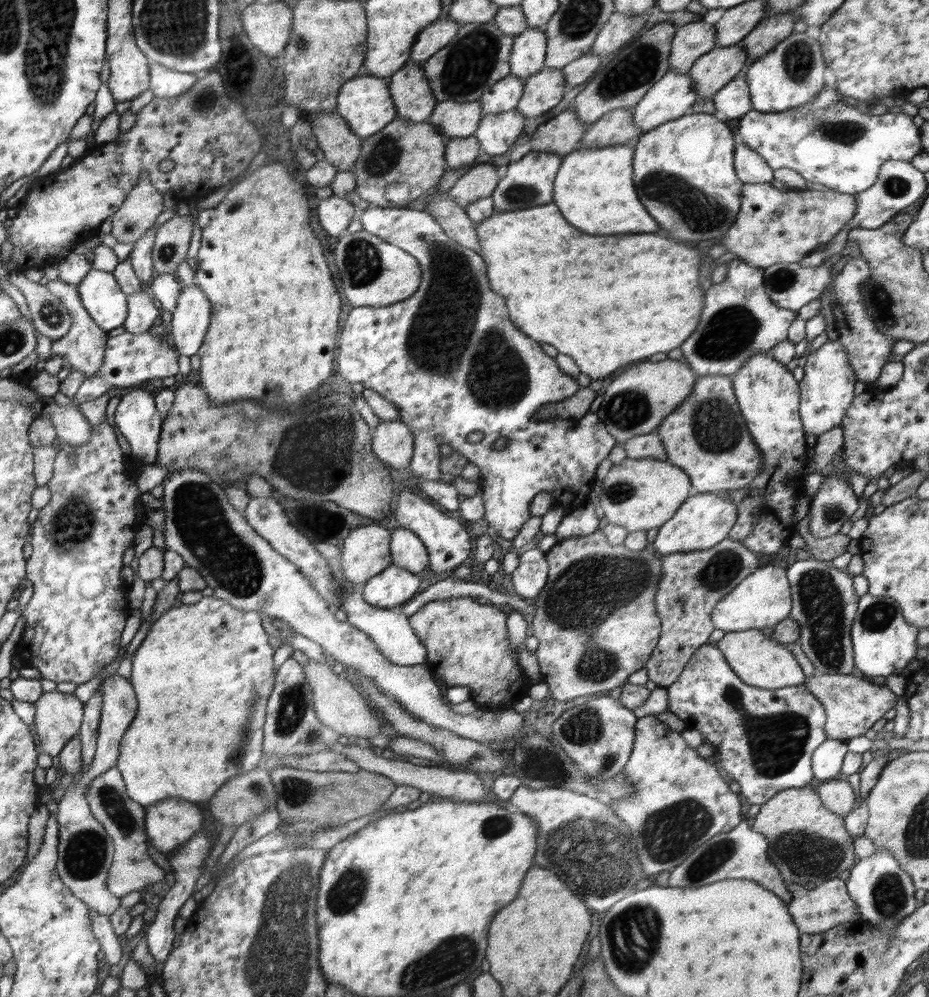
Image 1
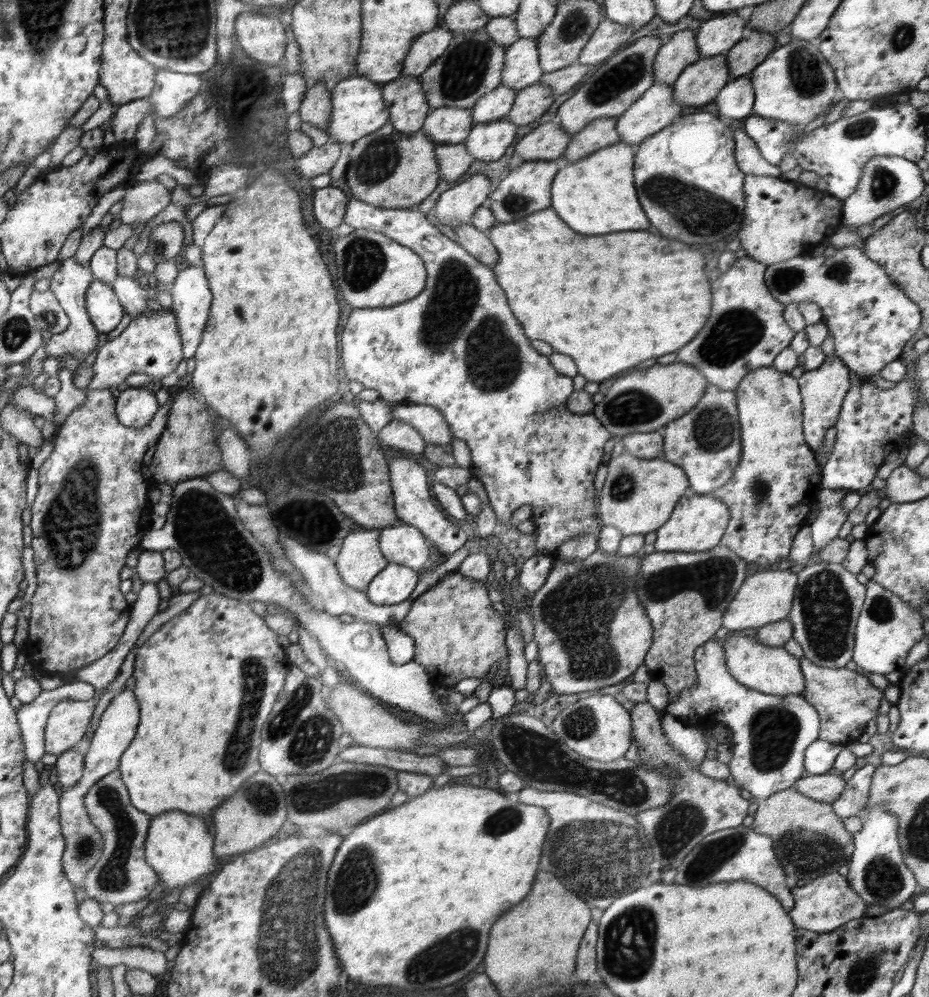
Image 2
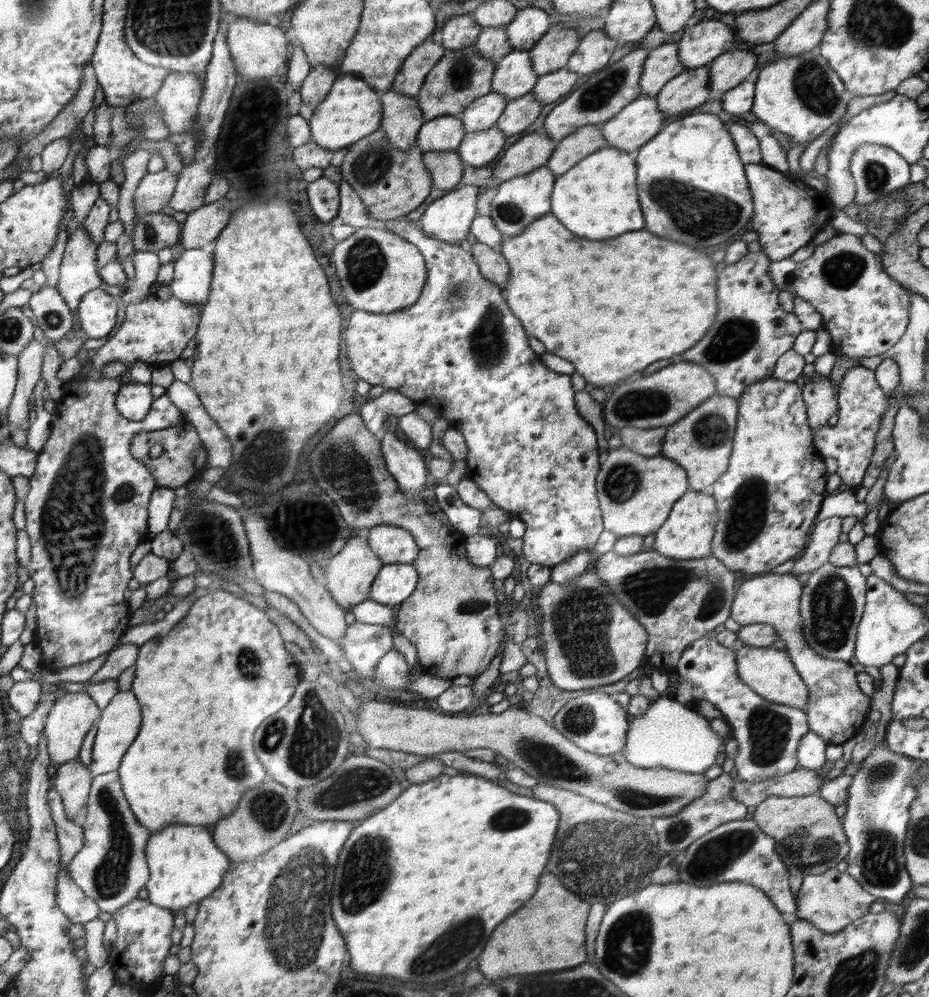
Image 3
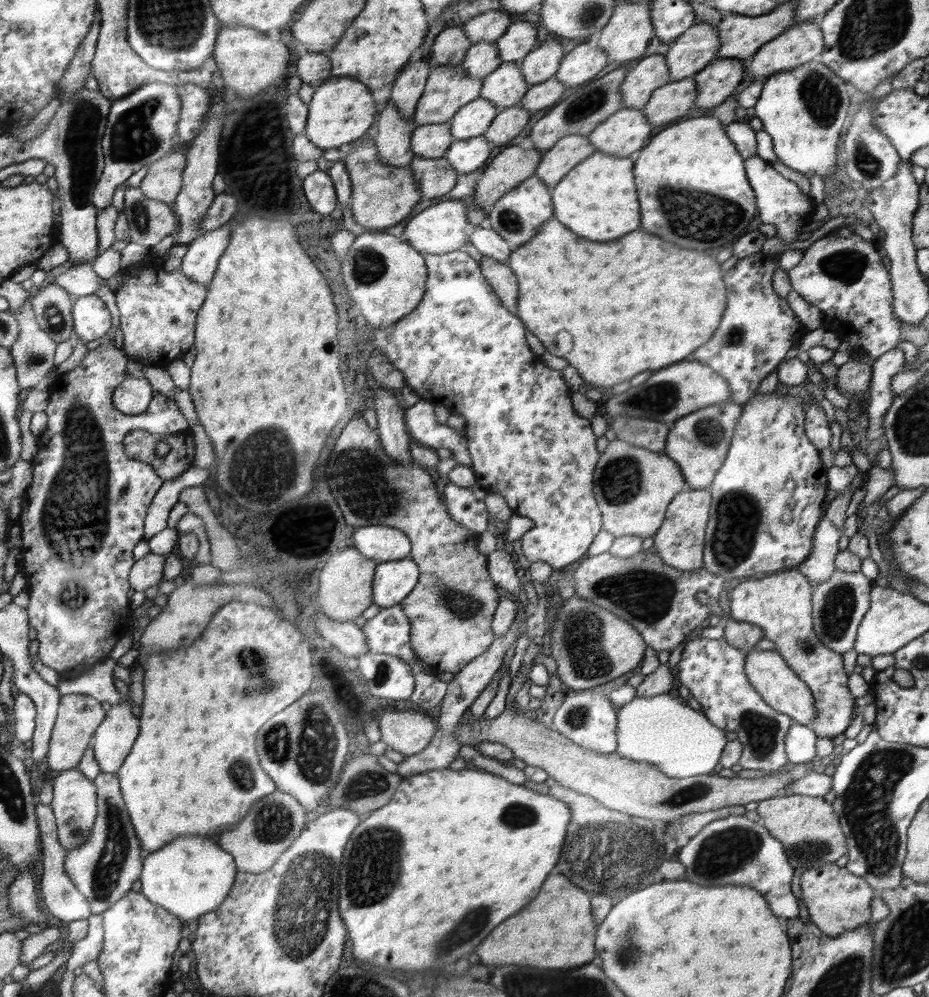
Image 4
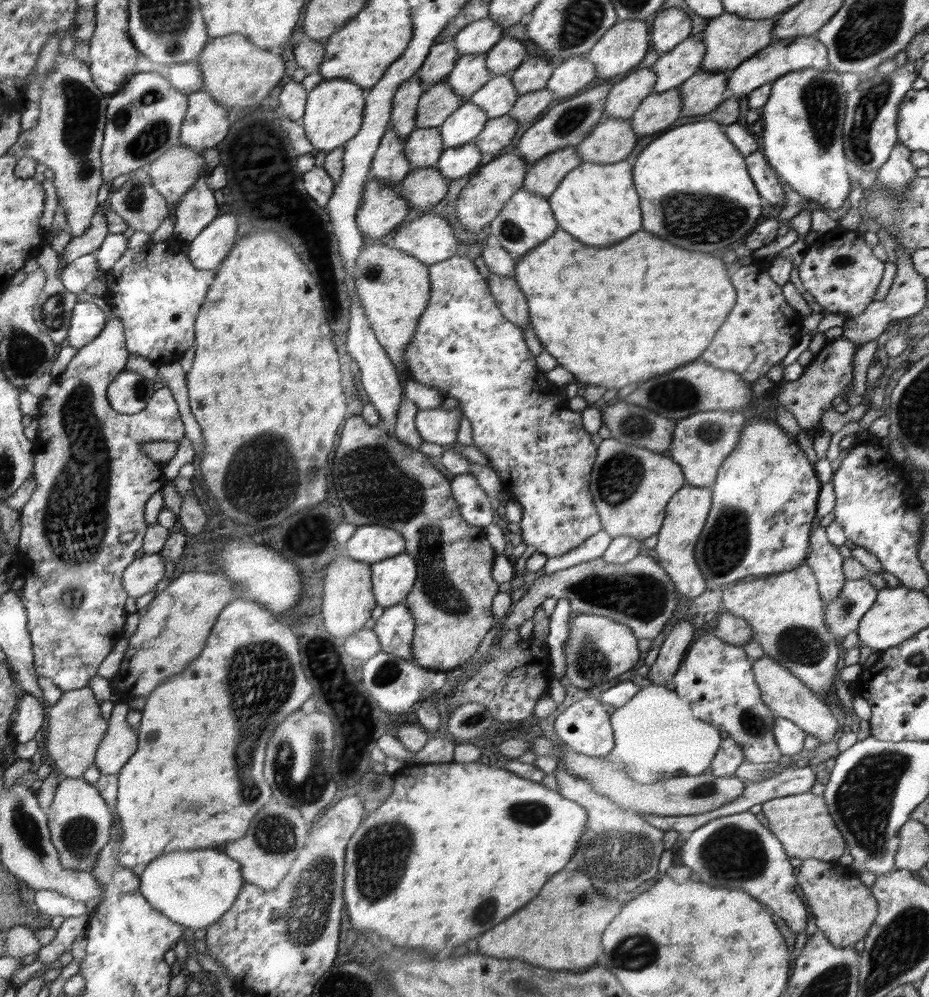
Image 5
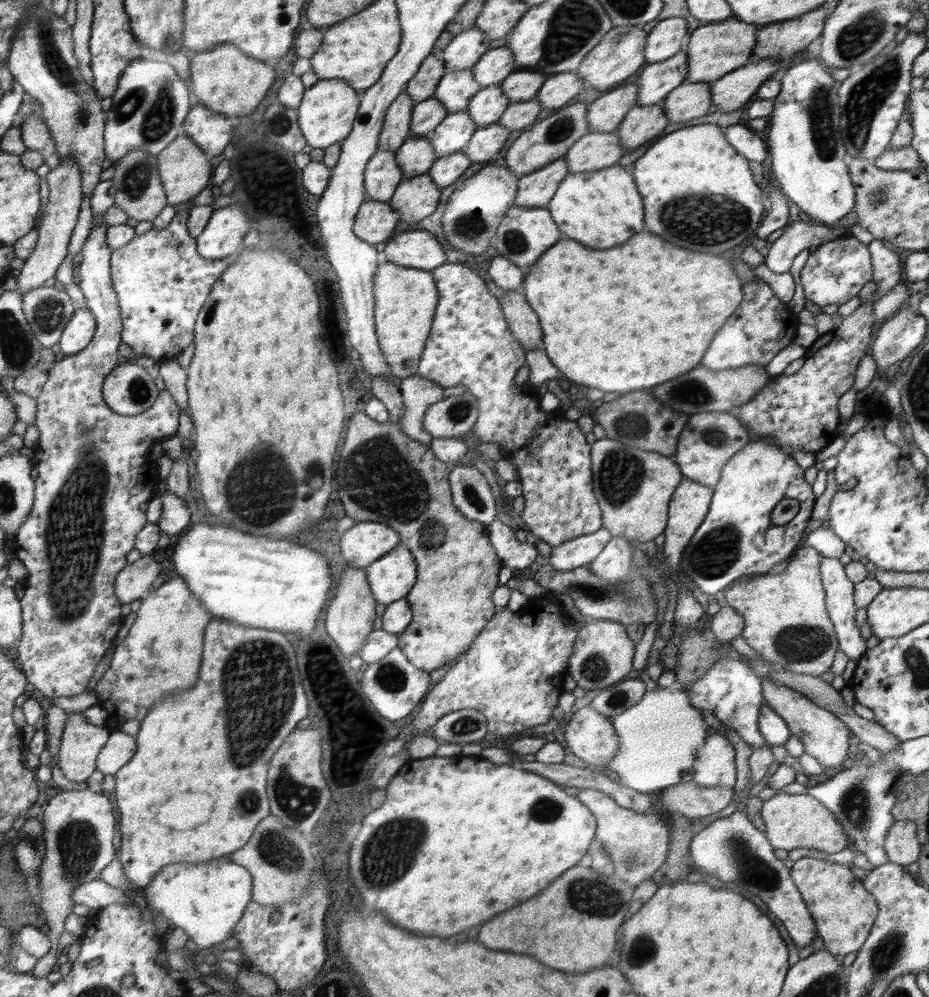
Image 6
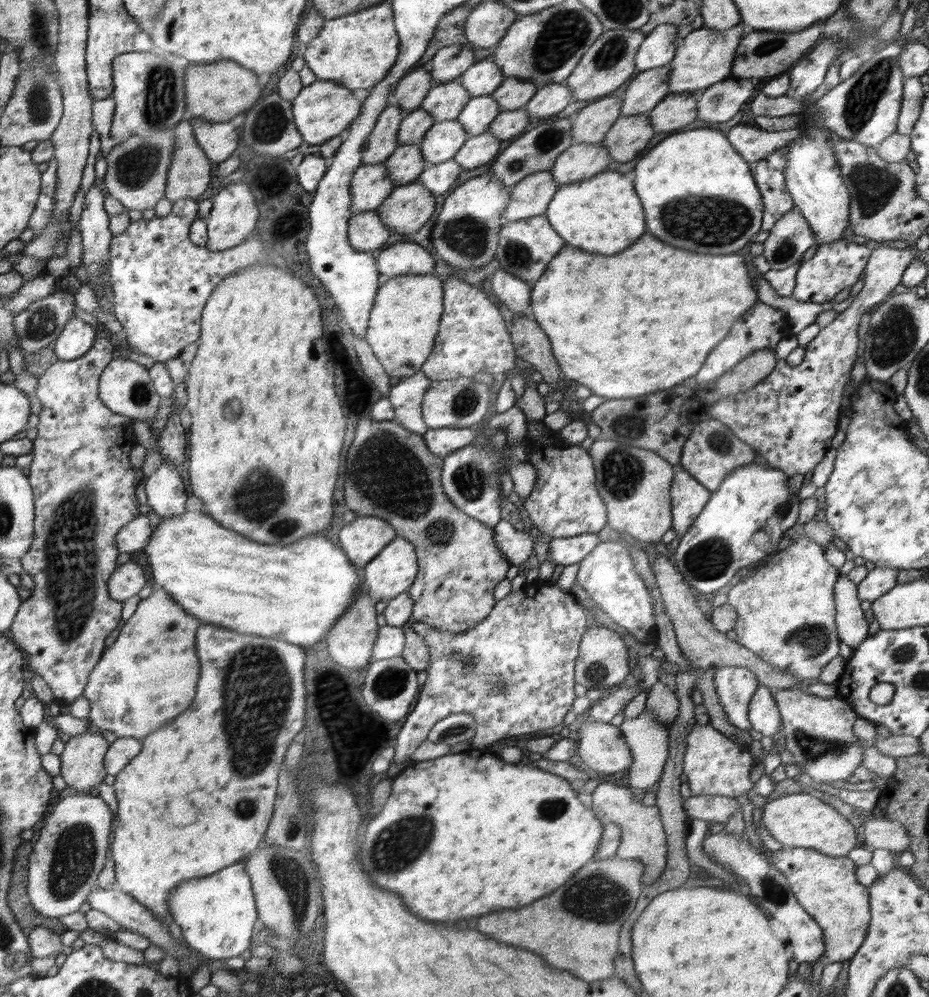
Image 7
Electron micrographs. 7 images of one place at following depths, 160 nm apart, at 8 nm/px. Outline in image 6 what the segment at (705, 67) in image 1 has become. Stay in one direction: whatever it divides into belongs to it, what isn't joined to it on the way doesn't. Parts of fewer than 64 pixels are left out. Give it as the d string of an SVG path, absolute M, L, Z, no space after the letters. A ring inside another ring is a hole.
M661 101L650 106L632 108L615 132L619 136L624 152L628 150L631 152L644 142L648 142L650 138L658 136L658 132L666 130L668 126L670 122L664 114Z

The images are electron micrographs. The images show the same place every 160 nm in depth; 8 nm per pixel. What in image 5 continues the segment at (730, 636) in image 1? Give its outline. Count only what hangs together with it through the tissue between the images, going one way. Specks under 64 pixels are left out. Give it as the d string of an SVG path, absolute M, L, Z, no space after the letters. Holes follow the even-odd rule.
M765 656L756 660L751 667L762 695L762 702L776 717L791 720L807 735L811 734L818 738L821 744L834 738L838 730L838 721L832 715L828 704L813 693L801 680L798 680L787 668Z

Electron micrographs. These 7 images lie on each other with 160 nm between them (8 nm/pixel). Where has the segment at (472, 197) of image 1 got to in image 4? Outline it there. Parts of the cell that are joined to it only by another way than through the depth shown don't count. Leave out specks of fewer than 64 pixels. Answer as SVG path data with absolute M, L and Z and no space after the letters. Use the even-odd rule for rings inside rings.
M446 200L431 205L415 215L406 225L403 234L418 252L429 254L446 254L458 249L464 249L468 244L468 236L464 231L468 226L466 218L466 203L463 200Z

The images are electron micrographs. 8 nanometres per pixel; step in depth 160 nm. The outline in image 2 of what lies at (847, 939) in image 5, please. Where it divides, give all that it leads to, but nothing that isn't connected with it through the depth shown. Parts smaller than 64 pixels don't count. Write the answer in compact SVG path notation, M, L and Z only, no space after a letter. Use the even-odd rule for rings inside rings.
M838 872L819 876L802 887L792 887L795 903L788 916L792 916L792 922L797 929L804 928L811 932L832 932L836 928L846 925L851 920L862 919L871 913L866 901L862 900L852 888L846 876Z

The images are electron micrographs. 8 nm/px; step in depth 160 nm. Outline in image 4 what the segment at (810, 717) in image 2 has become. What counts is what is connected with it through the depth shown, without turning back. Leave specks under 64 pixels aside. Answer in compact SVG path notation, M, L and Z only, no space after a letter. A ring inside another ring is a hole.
M691 638L682 650L675 676L702 706L702 714L724 731L735 732L743 744L738 765L746 770L777 771L788 764L786 733L793 718L774 710L750 684L745 673L747 651L727 644L726 639Z

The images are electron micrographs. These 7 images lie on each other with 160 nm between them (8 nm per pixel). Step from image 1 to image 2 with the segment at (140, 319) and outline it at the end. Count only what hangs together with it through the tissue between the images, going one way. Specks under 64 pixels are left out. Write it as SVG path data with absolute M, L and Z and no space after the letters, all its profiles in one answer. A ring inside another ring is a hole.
M115 277L112 288L117 293L121 303L126 307L128 319L136 319L142 315L147 308L148 292L140 286L135 277Z

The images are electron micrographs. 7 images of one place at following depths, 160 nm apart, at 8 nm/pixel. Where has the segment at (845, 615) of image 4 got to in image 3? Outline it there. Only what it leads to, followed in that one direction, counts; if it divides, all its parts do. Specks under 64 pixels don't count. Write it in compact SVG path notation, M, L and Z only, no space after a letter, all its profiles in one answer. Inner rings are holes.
M828 561L811 573L799 602L806 645L822 658L849 662L854 657L857 628L864 612L866 590L868 590L867 578L861 574L858 566L836 566Z

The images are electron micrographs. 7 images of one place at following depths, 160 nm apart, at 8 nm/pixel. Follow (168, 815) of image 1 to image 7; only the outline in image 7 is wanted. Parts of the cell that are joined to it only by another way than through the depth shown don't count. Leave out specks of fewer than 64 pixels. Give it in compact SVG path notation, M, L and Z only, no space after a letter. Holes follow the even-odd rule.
M245 861L231 864L230 868L214 876L186 879L169 894L169 913L182 930L182 941L193 952L201 953L219 964L222 960L239 956L247 948L253 930L260 921L252 878L245 869Z

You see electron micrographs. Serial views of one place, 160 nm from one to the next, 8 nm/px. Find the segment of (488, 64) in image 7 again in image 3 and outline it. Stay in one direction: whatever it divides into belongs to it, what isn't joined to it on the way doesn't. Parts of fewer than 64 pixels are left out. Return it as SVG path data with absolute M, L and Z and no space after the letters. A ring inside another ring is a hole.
M529 6L528 8L517 11L514 20L506 25L506 38L512 46L512 50L526 50L530 51L542 39L551 27L550 15L541 8Z

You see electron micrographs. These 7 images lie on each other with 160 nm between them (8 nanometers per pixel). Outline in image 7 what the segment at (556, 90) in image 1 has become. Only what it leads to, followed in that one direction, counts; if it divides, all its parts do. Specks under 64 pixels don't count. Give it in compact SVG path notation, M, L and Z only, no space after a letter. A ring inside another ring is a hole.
M486 131L468 137L453 159L463 170L482 168L483 164L494 161L502 147L503 142Z

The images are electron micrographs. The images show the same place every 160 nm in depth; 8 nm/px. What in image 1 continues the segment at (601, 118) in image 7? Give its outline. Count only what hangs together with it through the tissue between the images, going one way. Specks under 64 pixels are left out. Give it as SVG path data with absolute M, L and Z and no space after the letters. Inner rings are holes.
M695 21L678 27L670 44L670 72L688 74L694 62L716 47L715 26L706 21Z

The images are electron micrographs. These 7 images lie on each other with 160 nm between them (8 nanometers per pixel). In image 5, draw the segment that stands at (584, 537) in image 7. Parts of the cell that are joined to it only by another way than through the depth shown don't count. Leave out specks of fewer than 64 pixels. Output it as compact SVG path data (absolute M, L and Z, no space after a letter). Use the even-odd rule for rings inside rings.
M604 530L590 536L583 544L568 551L566 555L555 556L548 558L546 564L541 568L541 571L550 575L553 572L564 570L580 564L581 562L588 562L604 555L611 542L611 536Z

